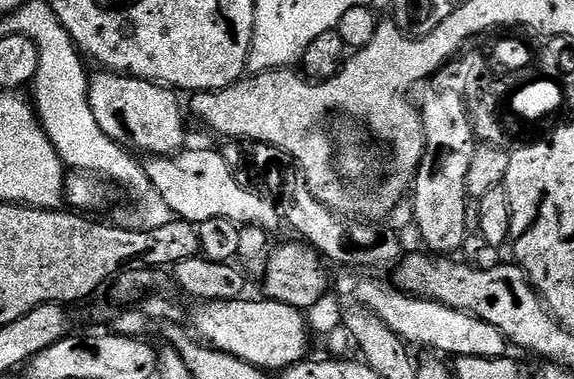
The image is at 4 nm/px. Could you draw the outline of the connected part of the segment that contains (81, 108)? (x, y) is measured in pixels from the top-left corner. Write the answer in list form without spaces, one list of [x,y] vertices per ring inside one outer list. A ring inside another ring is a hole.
[[[55,17],[55,25],[31,25],[31,29],[25,29],[22,33],[33,38],[39,45],[38,73],[33,82],[33,104],[43,129],[64,164],[80,172],[91,172],[106,180],[111,179],[127,189],[138,205],[118,213],[114,221],[118,228],[153,231],[173,221],[175,216],[172,209],[153,187],[142,162],[138,162],[132,152],[105,135],[105,131],[101,131],[98,126],[89,101],[91,77],[85,71],[86,62],[61,21]]]

